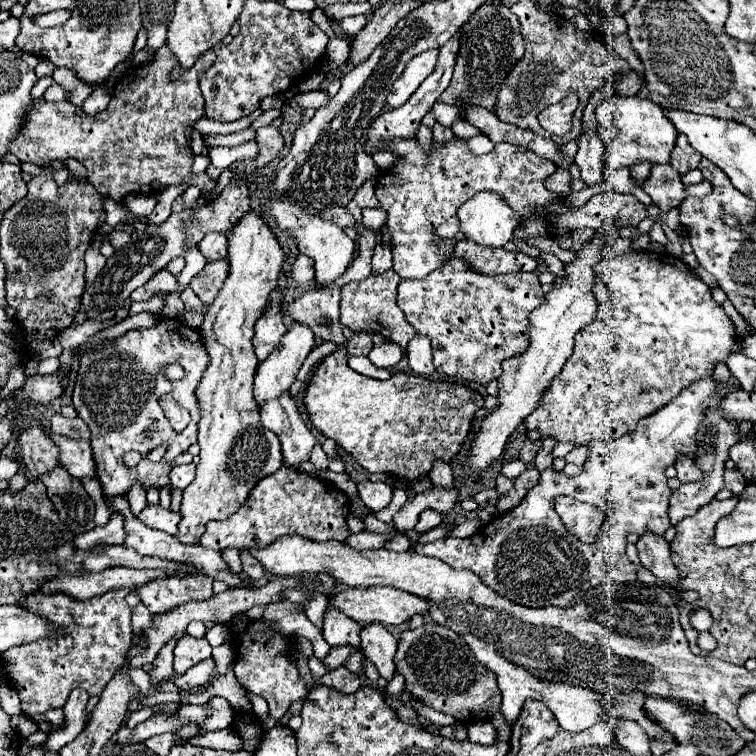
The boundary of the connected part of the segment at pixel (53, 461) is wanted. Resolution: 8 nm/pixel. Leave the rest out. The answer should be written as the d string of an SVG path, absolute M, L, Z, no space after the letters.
M31 422L19 432L19 460L25 464L27 472L37 480L41 474L59 466L57 462L57 446L53 440L41 430L39 422Z

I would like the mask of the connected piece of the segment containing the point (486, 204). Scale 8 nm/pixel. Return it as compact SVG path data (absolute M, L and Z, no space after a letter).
M481 192L479 206L463 206L457 217L467 240L489 248L503 248L519 226L519 216L495 192Z

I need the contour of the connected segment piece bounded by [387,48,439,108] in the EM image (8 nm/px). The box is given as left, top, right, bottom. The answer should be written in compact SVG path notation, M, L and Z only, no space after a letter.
M437 48L425 50L407 64L407 68L395 80L395 84L387 96L389 108L399 108L401 104L405 104L411 98L411 94L421 86L421 82L433 72L433 68L437 64L437 52L439 52Z

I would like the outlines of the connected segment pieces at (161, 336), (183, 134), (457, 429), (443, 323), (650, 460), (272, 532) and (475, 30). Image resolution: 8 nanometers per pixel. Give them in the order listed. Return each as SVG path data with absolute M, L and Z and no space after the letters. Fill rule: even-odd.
M163 308L157 312L147 312L157 318L151 328L133 328L117 340L105 342L103 348L89 350L79 356L73 408L91 430L89 442L97 466L97 480L101 482L105 498L125 496L133 484L141 484L145 490L161 490L169 484L169 470L173 468L175 456L187 452L187 448L197 442L199 406L193 392L201 380L201 374L209 366L209 356L201 334L195 328L189 328L183 320L165 316ZM169 364L183 366L185 376L181 380L169 380L163 376L163 368ZM161 394L175 394L175 400L189 410L191 424L183 432L175 432L169 426L169 420L159 406ZM163 442L169 444L167 454L159 462L147 460L147 452ZM131 450L139 452L143 460L129 470L123 466L121 456Z
M161 46L155 52L155 60L147 66L133 68L115 88L115 94L109 106L97 114L89 116L81 110L69 106L67 102L33 102L29 112L25 114L25 122L21 126L19 136L9 144L9 152L17 156L21 162L33 162L37 166L49 166L51 160L77 158L87 168L87 180L97 188L97 192L115 202L123 202L129 194L137 196L153 196L157 188L173 186L173 184L195 184L201 186L203 192L209 192L217 186L217 182L209 180L203 172L199 176L191 176L193 152L191 152L191 128L195 118L203 116L203 96L199 90L199 74L205 72L215 60L215 52L205 52L199 62L191 70L181 70L181 78L177 82L169 80L169 72L177 68L177 60L167 46Z
M337 348L333 354L325 356L303 396L305 410L309 412L311 424L325 436L337 442L345 452L349 452L367 472L383 472L397 476L405 482L415 480L421 474L427 474L435 460L451 462L463 440L469 434L473 414L483 406L483 396L473 392L463 384L451 384L441 380L427 380L413 374L397 372L389 380L373 380L363 374L357 374L347 366L345 348Z
M449 260L421 280L401 280L397 306L403 310L405 320L431 342L433 364L439 374L487 386L501 376L501 362L509 356L519 356L529 348L529 312L545 302L537 274L501 274L485 276L473 272L463 260Z
M713 378L697 380L673 402L653 416L643 418L633 434L609 442L591 442L589 458L579 476L567 478L563 472L547 468L541 472L539 484L527 492L519 506L487 522L481 532L469 538L447 536L427 544L415 544L415 552L435 556L457 570L471 570L503 598L529 608L567 608L577 604L587 590L599 584L635 582L637 566L625 556L627 536L633 532L639 536L645 532L663 536L671 526L667 516L671 490L667 486L665 468L673 466L679 454L697 456L695 434L705 416L705 408L735 390L739 390L739 386L719 386ZM559 494L589 502L605 512L605 522L593 544L583 544L565 530L553 510L553 496Z
M281 468L273 476L267 476L253 488L249 500L241 506L239 512L229 516L227 520L217 520L209 522L205 534L201 536L201 546L211 548L211 550L223 550L223 548L263 548L265 544L273 544L273 540L285 536L285 534L297 534L313 542L327 542L327 540L347 540L349 538L349 528L347 528L347 516L351 512L351 500L349 496L339 490L333 482L321 482L317 476L305 474L297 468Z
M493 2L483 4L461 28L461 52L457 56L455 74L449 88L441 94L439 102L455 104L465 100L467 104L495 108L497 90L507 78L509 70L523 58L525 44L519 32L519 20L507 6L497 6Z

